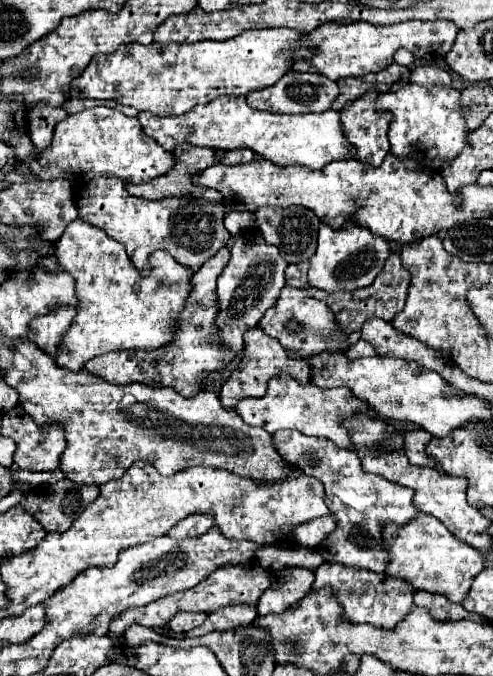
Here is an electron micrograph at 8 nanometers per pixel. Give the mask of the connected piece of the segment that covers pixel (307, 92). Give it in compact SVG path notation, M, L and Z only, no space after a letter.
M287 71L275 85L251 91L247 95L247 101L255 109L265 109L273 113L323 113L331 107L331 103L337 99L339 89L337 83L327 79L321 73L299 73L299 71Z

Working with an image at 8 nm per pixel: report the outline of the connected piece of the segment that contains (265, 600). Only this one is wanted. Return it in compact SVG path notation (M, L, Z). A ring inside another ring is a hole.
M285 569L271 573L271 589L265 591L257 603L257 615L277 615L287 611L293 603L305 597L313 583L313 571L309 569Z

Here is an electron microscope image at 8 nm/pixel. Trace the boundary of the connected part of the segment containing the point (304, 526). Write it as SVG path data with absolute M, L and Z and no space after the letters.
M329 513L325 517L317 517L317 519L311 519L307 523L301 523L293 529L293 541L301 547L317 547L329 533L333 533L333 529L337 527L337 521L335 517Z

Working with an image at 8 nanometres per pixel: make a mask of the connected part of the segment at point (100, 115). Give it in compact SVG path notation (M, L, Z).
M91 107L59 121L53 143L47 151L35 151L23 165L27 165L39 179L89 181L99 175L111 175L127 183L147 183L159 175L165 175L173 167L173 161L173 153L165 151L155 139L145 135L137 117L127 117L109 107Z

